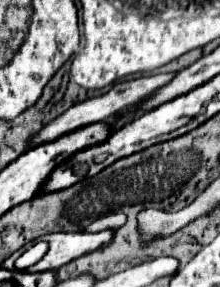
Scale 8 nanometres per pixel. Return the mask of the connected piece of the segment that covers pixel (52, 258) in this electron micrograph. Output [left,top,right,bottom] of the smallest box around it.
[28,229,114,271]

